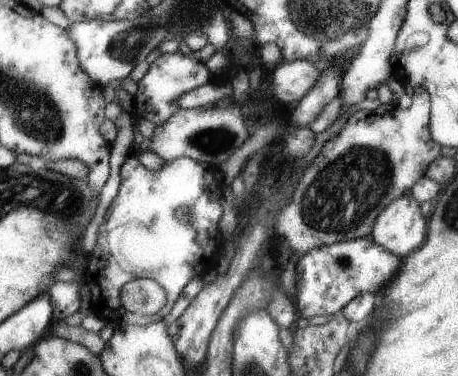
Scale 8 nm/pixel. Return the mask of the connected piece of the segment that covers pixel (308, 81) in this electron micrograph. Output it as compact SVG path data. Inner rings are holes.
M308 59L281 60L272 71L272 92L280 102L294 106L312 88L320 73Z

